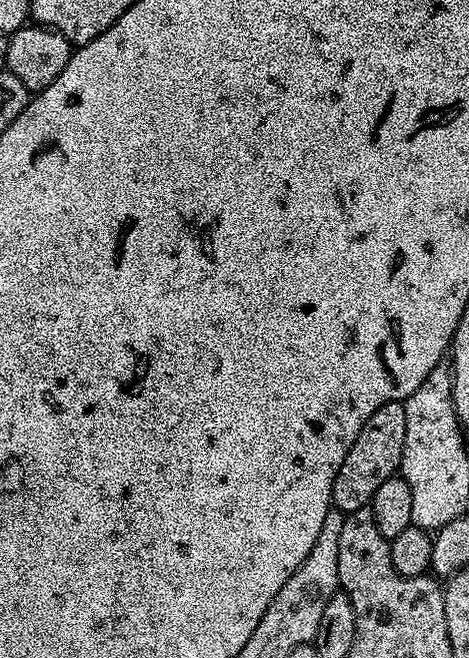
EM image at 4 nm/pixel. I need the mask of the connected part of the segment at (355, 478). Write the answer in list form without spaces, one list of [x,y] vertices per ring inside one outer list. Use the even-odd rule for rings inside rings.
[[[395,400],[386,406],[378,406],[378,410],[374,410],[374,414],[366,418],[366,426],[358,430],[358,438],[354,438],[354,446],[350,446],[334,478],[332,507],[345,514],[369,507],[374,498],[374,490],[378,490],[382,482],[399,473],[405,442],[406,410],[403,403]]]

